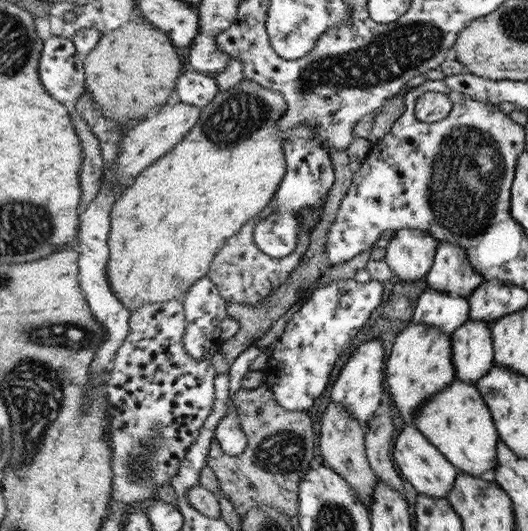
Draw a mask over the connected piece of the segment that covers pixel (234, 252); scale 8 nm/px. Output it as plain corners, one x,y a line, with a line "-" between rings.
268,206
255,218
247,220
237,235
226,240
225,246
215,255
213,262
210,264
207,276
219,289
223,300
228,303
260,304
263,303
263,300
270,298
274,290
277,287
281,287
290,278
291,272
302,262
303,255
310,246
311,228
317,223
322,211
307,210
302,212
302,230
298,236
298,244
295,250
285,258
267,256
267,253
264,253
254,240
254,228
260,218
265,218
271,213
271,207

